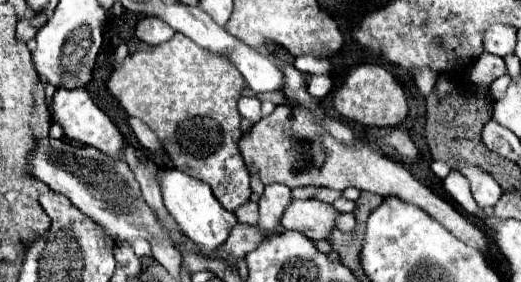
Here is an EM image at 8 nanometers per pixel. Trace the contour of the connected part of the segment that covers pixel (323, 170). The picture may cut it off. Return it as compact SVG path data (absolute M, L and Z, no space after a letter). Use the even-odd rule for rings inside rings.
M277 105L269 117L253 125L247 139L239 141L239 149L247 165L257 165L259 179L263 181L263 185L281 183L291 189L315 185L337 191L357 187L361 191L377 193L381 197L399 197L401 201L423 209L463 243L479 251L487 249L485 235L473 223L469 223L451 203L443 201L425 185L421 185L403 165L387 159L385 155L375 153L365 143L341 143L321 125L321 121L315 119L311 111L301 105Z

